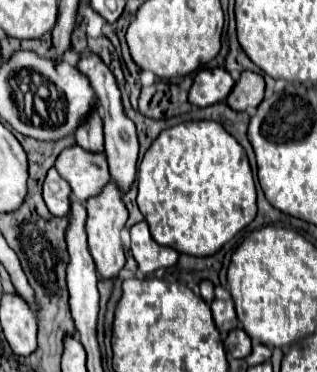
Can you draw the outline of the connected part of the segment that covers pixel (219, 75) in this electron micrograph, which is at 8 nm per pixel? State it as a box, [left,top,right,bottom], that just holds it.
[188,67,234,107]

